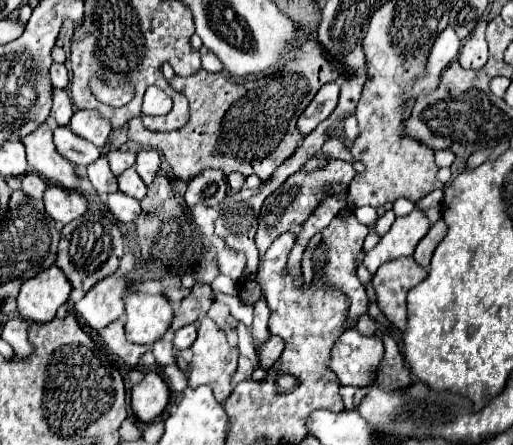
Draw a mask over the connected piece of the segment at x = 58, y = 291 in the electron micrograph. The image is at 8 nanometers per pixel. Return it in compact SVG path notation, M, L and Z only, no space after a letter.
M53 265L39 275L23 281L17 295L17 311L25 321L45 323L51 321L57 309L67 301L71 285L63 271Z

